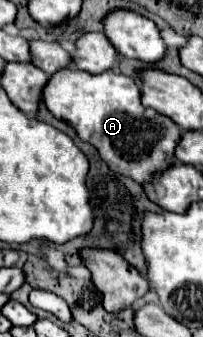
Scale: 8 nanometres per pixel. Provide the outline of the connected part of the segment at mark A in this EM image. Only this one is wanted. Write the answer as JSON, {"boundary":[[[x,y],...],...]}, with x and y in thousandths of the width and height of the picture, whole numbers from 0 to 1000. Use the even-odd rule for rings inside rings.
{"boundary":[[[291,208],[241,231],[212,303],[271,350],[340,362],[409,421],[458,427],[567,516],[655,528],[675,546],[724,546],[764,510],[823,504],[892,415],[892,380],[773,326],[724,326],[695,309],[685,249],[586,208],[507,220]]]}

